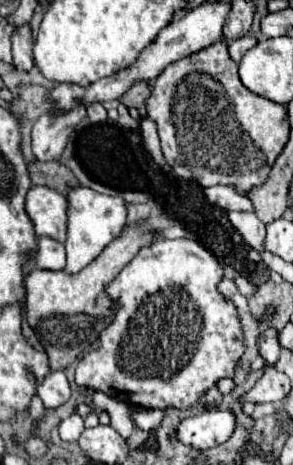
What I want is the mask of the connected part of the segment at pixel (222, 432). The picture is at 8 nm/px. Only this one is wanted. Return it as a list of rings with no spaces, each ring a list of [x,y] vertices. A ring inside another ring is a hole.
[[[205,409],[177,427],[177,439],[197,449],[211,449],[225,443],[235,431],[231,409]]]

